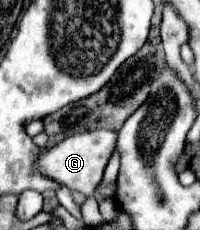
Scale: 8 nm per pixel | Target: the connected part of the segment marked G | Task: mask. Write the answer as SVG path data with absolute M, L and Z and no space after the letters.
M90 130L90 132L68 136L54 148L42 152L42 156L38 158L38 170L74 192L92 196L94 188L102 180L104 168L112 152L116 150L116 140L118 140L118 132L112 132L112 130Z

